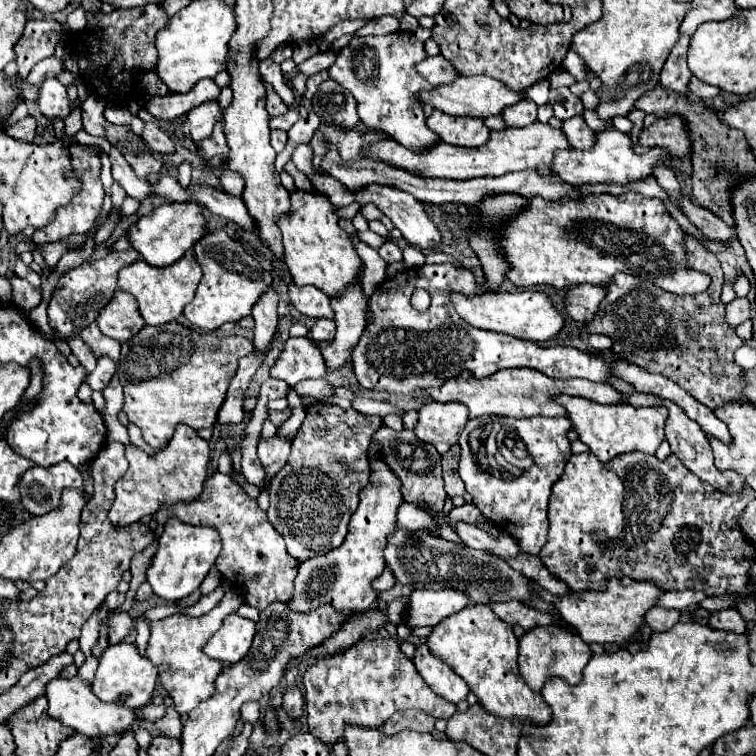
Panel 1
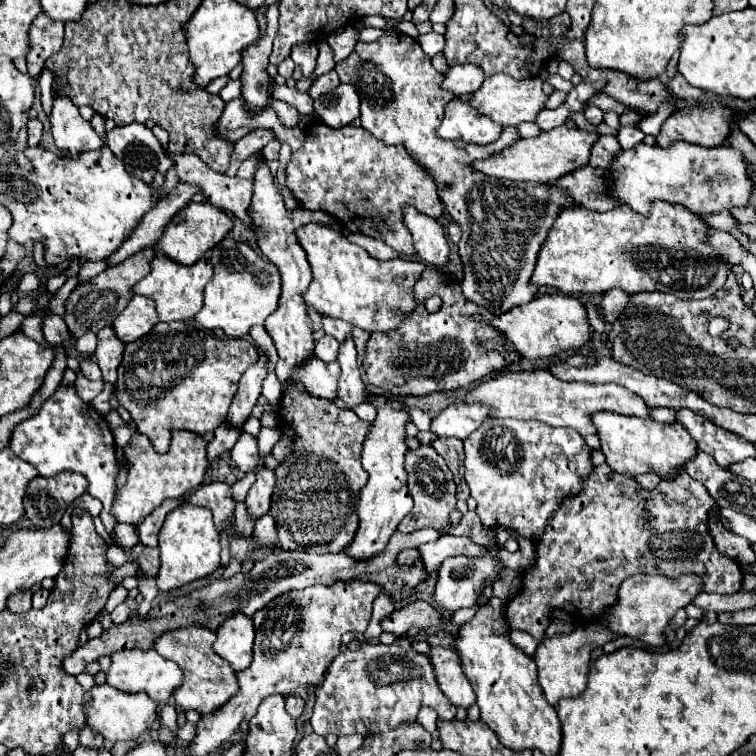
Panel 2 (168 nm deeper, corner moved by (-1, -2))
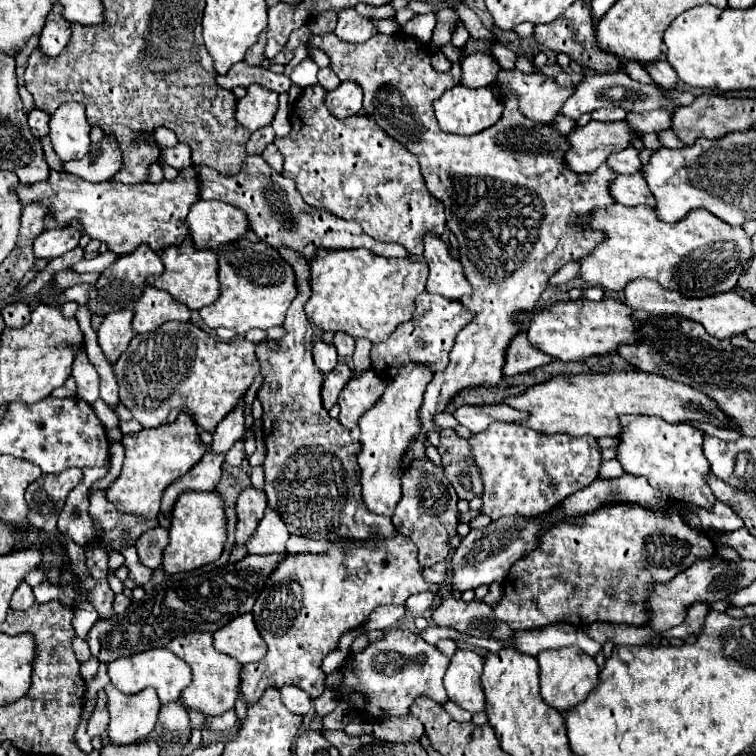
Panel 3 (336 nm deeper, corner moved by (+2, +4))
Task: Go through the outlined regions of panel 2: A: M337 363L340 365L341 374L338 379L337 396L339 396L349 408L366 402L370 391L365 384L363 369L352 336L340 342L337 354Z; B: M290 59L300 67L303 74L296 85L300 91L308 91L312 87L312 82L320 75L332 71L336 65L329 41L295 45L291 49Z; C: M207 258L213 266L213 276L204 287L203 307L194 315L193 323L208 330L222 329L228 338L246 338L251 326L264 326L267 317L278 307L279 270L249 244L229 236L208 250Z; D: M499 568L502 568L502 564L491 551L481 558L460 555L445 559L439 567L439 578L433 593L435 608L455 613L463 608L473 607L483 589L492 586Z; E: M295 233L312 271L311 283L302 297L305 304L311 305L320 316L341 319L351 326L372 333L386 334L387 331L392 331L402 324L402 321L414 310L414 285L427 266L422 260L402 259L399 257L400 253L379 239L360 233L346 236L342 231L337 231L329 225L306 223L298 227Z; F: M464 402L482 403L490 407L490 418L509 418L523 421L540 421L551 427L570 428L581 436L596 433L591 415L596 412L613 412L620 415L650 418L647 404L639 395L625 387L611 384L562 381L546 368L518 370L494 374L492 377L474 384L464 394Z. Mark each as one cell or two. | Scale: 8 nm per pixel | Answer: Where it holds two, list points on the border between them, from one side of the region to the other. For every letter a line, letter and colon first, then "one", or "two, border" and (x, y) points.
A: one
B: two, border (318, 44), (315, 66), (309, 76), (312, 81)
C: one
D: one
E: two, border (346, 238), (358, 244), (379, 260), (390, 260), (398, 257)
F: one

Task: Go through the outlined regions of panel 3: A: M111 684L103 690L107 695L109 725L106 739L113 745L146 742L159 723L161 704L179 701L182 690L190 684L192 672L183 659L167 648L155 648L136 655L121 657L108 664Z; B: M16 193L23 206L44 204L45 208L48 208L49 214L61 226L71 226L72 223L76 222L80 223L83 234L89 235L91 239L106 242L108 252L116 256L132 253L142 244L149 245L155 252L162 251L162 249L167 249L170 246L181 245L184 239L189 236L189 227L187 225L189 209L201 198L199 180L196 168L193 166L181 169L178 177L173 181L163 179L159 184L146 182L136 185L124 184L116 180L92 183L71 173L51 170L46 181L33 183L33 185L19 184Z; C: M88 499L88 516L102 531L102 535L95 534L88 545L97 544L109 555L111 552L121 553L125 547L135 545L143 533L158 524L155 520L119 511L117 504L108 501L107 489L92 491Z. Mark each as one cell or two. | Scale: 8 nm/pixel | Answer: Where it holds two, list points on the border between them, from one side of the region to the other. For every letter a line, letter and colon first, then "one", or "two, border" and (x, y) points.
A: two, border (110, 684), (126, 694), (133, 694), (147, 686), (151, 686), (161, 703)
B: one
C: one

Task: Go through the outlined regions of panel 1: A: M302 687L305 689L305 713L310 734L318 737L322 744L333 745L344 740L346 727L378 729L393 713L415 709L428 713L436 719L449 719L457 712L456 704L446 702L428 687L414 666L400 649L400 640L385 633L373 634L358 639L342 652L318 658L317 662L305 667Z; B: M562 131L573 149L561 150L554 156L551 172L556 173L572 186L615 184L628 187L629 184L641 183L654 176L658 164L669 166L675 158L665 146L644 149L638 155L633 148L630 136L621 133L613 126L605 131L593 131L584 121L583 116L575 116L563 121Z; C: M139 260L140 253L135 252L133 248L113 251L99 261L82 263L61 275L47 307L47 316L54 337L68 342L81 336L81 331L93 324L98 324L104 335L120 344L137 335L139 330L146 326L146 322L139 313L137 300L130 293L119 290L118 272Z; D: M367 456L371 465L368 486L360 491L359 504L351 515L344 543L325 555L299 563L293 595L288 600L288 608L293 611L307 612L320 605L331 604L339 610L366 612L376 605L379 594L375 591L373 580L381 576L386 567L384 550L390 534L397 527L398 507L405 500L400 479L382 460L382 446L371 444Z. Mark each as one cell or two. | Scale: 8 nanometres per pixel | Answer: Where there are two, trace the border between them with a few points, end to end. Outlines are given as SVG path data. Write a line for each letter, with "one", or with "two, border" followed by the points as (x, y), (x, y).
A: one
B: two, border (597, 132), (592, 148), (583, 150), (573, 148)
C: two, border (118, 289), (96, 317), (95, 323)
D: one

